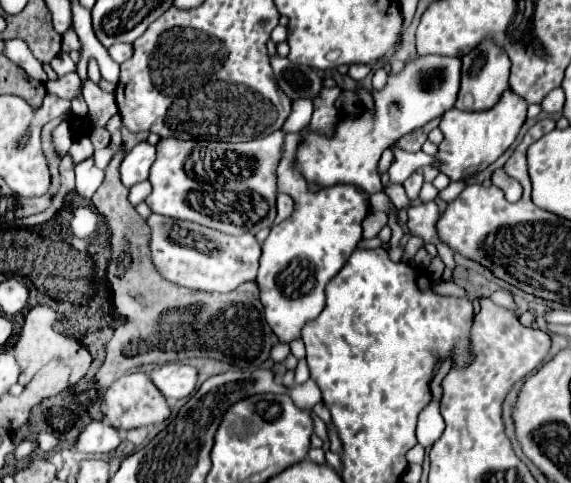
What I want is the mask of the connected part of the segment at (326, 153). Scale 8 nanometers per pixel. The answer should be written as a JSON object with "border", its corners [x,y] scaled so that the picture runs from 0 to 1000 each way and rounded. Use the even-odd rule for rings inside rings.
{"border":[[[725,116],[701,149],[680,149],[680,170],[669,186],[651,186],[655,232],[637,228],[627,244],[602,240],[592,248],[581,282],[564,282],[536,261],[532,286],[522,298],[515,327],[515,352],[522,352],[536,377],[578,389],[588,381],[620,381],[644,402],[665,398],[669,377],[662,360],[662,331],[676,306],[694,298],[704,282],[746,261],[753,248],[774,240],[799,211],[806,182],[806,120],[785,116]],[[764,161],[767,178],[750,182],[750,170]]]}

